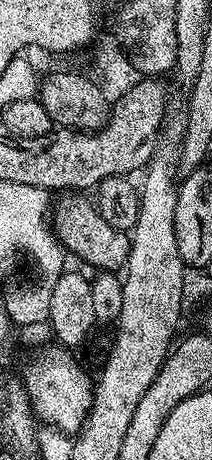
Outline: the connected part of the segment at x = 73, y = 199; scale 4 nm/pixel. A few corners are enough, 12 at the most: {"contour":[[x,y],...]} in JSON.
{"contour":[[81,193],[51,211],[52,232],[71,256],[101,273],[129,261],[130,236],[111,229]]}

